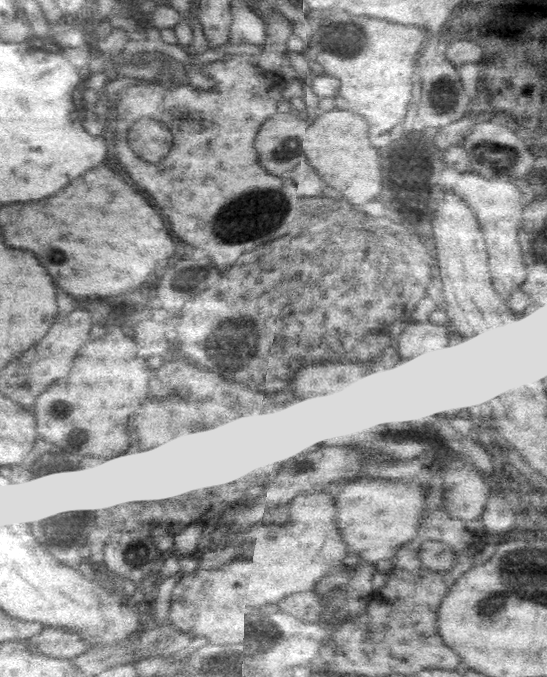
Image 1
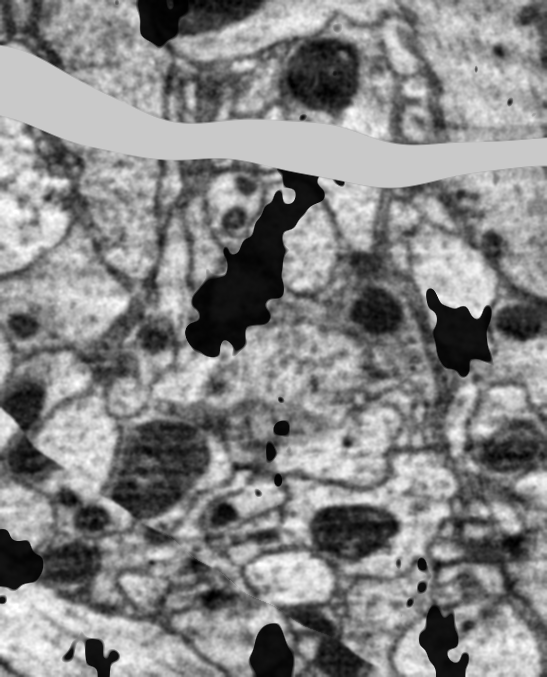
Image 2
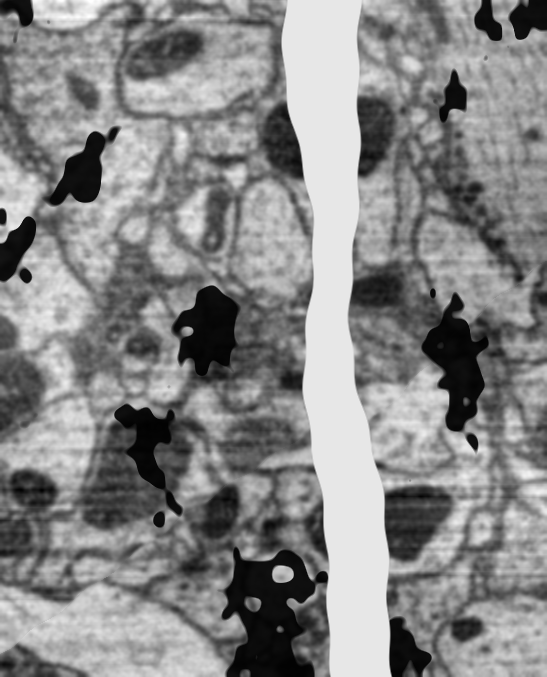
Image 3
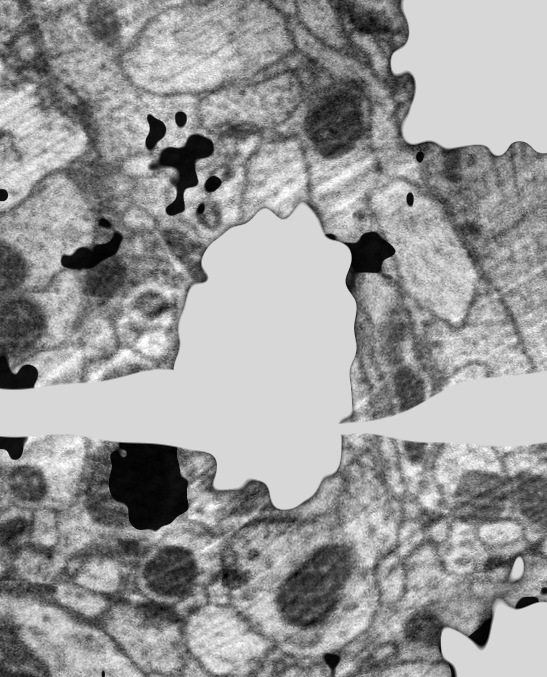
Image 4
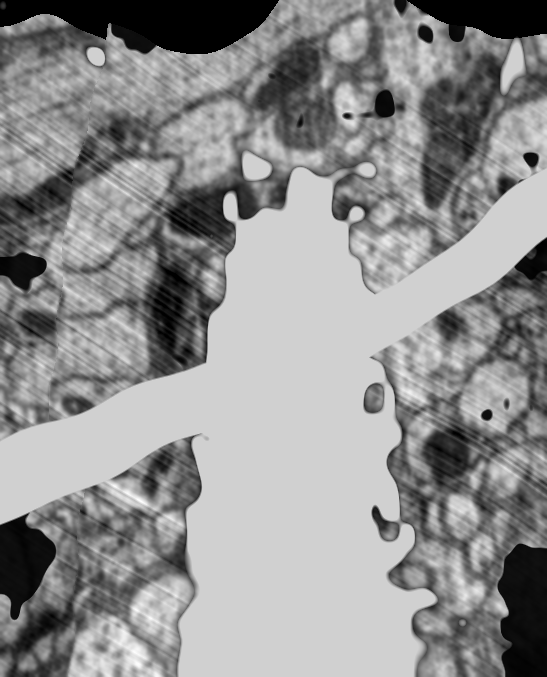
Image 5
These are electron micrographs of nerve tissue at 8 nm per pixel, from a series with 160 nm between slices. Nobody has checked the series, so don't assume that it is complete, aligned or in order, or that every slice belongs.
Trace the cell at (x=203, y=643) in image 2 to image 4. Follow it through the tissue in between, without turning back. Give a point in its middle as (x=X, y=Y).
(x=149, y=638)

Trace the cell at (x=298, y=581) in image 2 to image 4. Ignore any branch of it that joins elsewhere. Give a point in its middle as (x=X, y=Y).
(x=219, y=639)

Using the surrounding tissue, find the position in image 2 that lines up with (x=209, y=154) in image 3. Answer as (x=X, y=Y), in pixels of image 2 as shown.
(x=229, y=107)

